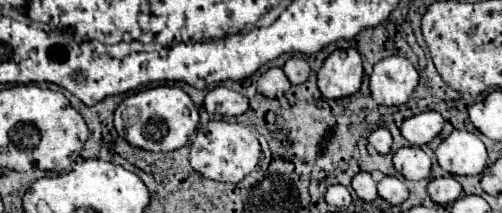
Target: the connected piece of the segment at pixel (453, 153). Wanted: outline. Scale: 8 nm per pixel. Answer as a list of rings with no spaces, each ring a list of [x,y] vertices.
[[[452,131],[436,149],[440,167],[452,175],[478,175],[486,169],[486,147],[468,131]]]

